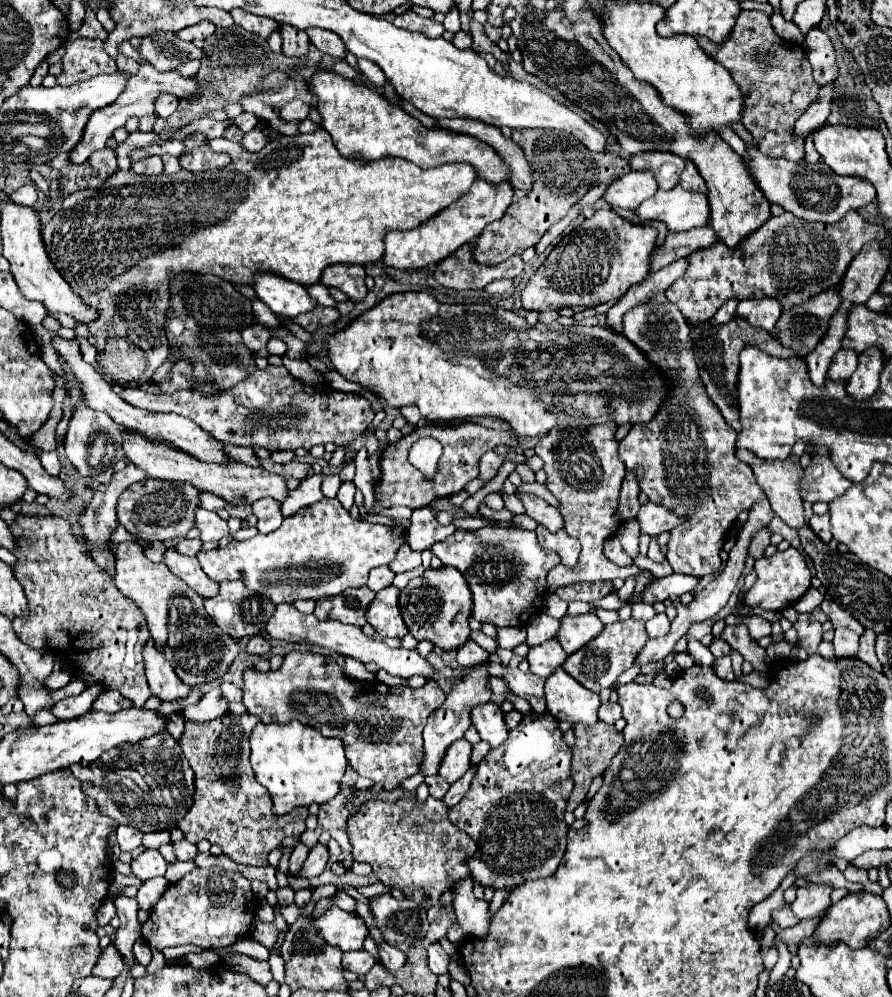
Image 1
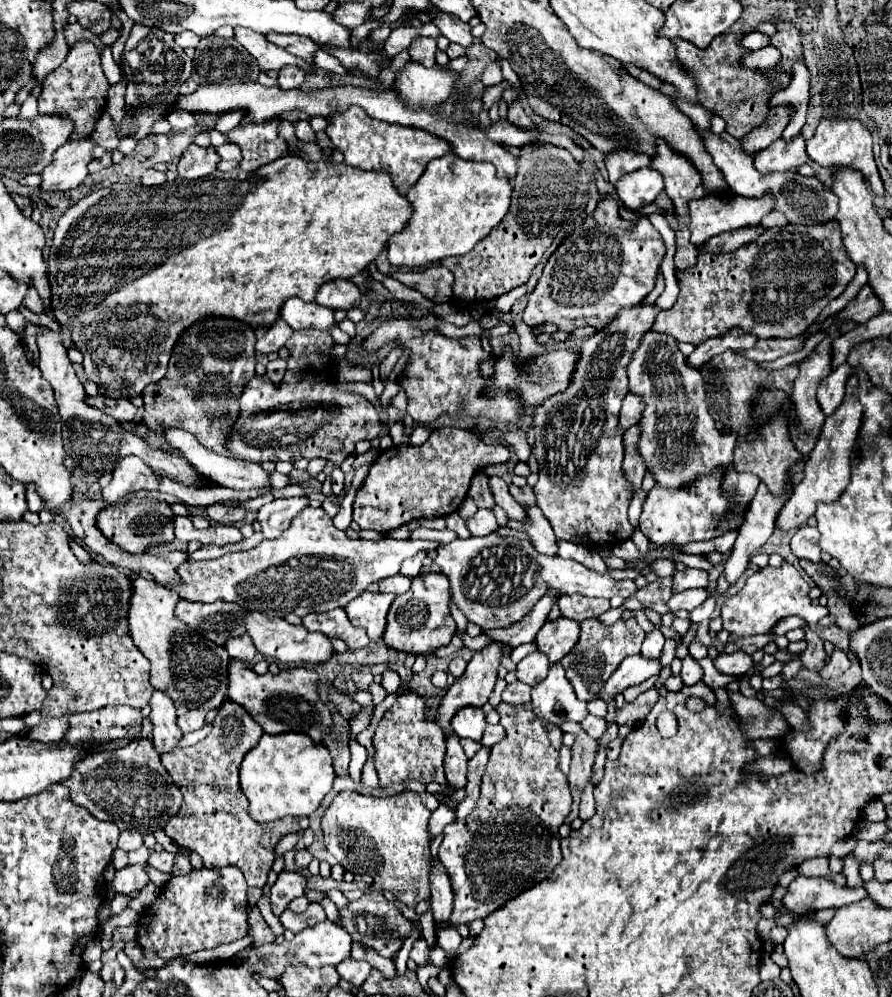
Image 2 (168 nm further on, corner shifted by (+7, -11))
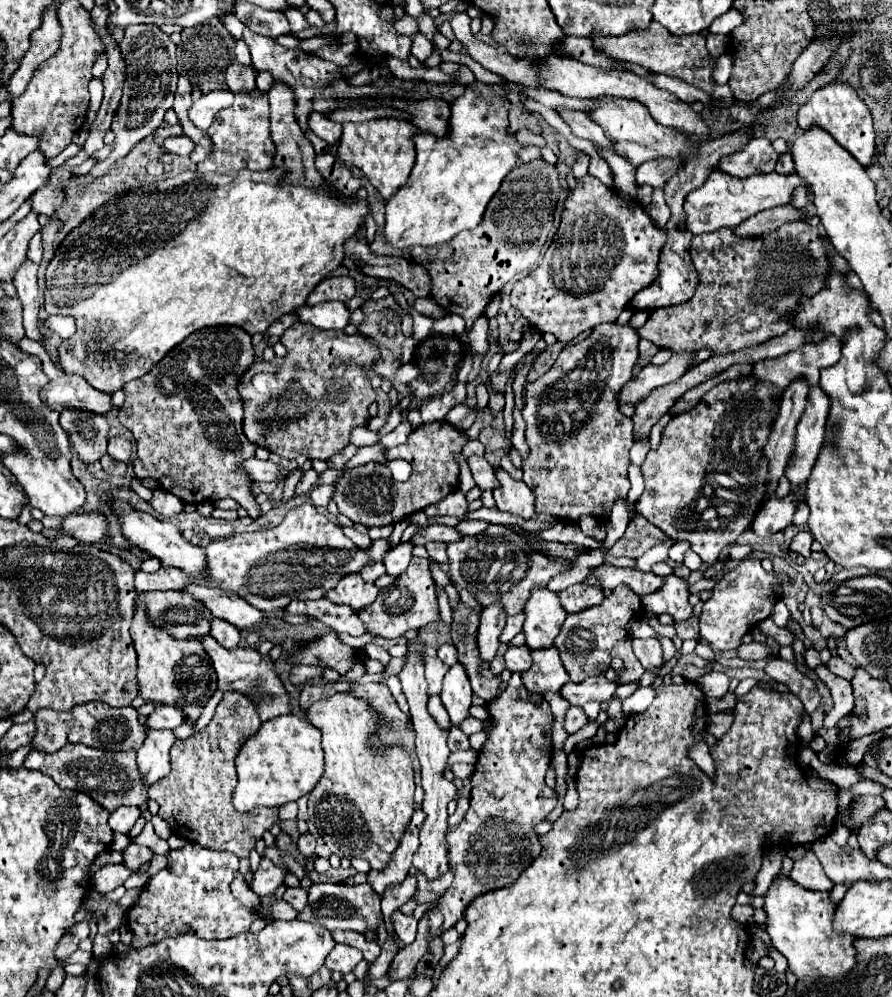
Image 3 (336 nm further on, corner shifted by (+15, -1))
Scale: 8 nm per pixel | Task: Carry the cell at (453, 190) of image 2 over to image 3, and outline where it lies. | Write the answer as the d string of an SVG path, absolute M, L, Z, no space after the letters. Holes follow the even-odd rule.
M470 83L466 91L450 105L450 119L448 119L448 133L444 137L436 137L432 133L416 133L416 165L408 177L408 183L388 199L386 203L386 231L384 237L390 245L404 249L410 245L438 245L450 241L464 229L474 229L486 211L488 201L498 191L504 177L514 169L518 163L518 149L522 147L514 135L508 133L508 111L510 101L506 93L498 85L484 85L484 83Z

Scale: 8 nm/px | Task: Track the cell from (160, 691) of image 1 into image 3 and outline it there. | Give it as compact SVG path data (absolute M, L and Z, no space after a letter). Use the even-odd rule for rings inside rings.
M150 729L144 745L138 749L138 771L144 785L152 785L170 773L170 747L176 737L168 729Z

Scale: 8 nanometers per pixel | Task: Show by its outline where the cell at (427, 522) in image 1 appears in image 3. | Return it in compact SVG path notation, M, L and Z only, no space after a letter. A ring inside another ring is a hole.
M398 545L398 547L390 549L390 553L384 555L386 573L398 577L398 575L404 573L404 569L408 567L410 557L412 557L412 547L410 547L410 545Z

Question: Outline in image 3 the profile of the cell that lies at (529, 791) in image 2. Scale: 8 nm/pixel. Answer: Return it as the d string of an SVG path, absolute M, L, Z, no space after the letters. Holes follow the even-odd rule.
M512 673L510 681L506 683L504 693L488 705L488 711L492 715L492 727L488 731L488 739L484 747L478 753L476 771L472 773L472 791L470 791L470 809L464 817L464 821L458 827L448 829L448 857L450 865L454 869L454 881L448 887L448 891L438 899L438 907L434 911L428 911L418 921L418 937L412 945L406 945L398 955L394 957L386 977L390 981L406 979L414 969L416 963L424 957L428 949L428 939L442 935L446 929L454 927L458 919L462 919L462 913L466 905L486 891L492 891L498 887L498 883L518 875L520 869L526 869L542 851L542 845L538 841L538 835L534 833L534 825L544 821L546 815L556 805L556 793L544 783L544 775L550 767L552 757L552 711L544 697L536 697L536 693L528 693L524 689L520 673ZM502 833L502 835L500 835ZM494 839L506 847L514 847L514 853L508 855L506 861L510 861L506 867L498 863L496 857L490 857L488 865L484 867L478 861L476 849L486 849L486 845L492 845ZM494 867L502 867L502 871L490 873ZM510 873L510 875L504 875ZM496 875L496 879L494 879Z

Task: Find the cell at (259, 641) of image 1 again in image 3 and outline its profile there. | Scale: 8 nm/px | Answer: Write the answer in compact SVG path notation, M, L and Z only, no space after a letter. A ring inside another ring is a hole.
M212 619L210 635L226 649L234 649L240 643L240 631L224 619Z

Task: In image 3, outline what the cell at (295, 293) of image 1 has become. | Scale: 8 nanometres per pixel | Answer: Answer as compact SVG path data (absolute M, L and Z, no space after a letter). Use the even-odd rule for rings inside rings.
M342 301L318 303L314 307L302 305L296 309L300 321L312 323L320 329L344 329L350 323L350 309Z

